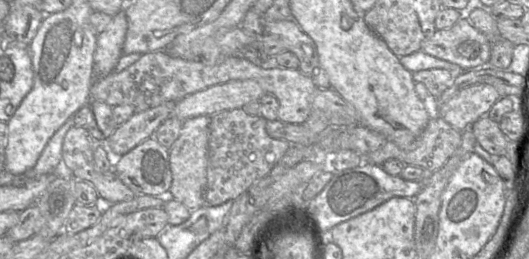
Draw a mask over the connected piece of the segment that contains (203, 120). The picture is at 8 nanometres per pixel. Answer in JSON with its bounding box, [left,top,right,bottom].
[168,116,211,211]

